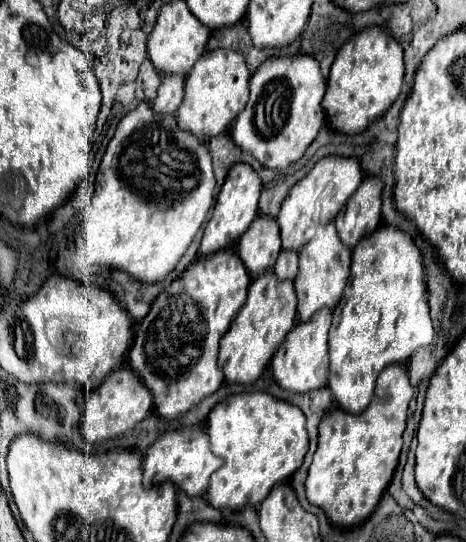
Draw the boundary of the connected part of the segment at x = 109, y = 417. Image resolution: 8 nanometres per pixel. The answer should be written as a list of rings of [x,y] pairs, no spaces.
[[[121,366],[103,384],[89,396],[87,400],[87,410],[85,410],[85,420],[83,420],[83,434],[89,440],[89,444],[119,436],[127,430],[131,430],[137,422],[141,422],[151,410],[151,392],[143,388],[143,382],[135,372],[131,372],[129,366]]]

